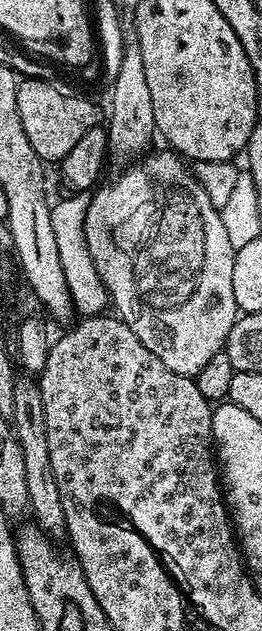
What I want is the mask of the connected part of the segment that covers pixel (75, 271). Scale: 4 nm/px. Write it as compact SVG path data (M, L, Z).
M77 191L68 195L69 197L57 203L55 201L50 206L51 227L54 230L55 243L58 244L59 259L67 278L68 290L71 291L74 310L83 317L98 316L108 308L109 300L105 284L102 283L95 269L90 249L86 245L86 215L91 195L85 191Z

